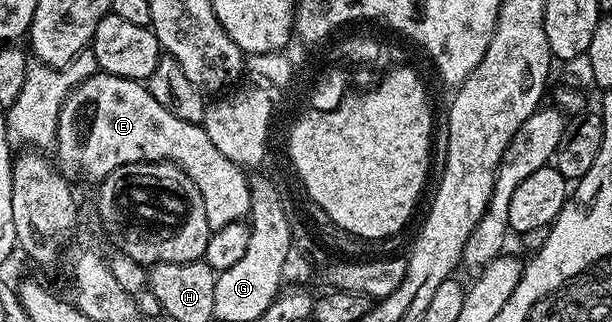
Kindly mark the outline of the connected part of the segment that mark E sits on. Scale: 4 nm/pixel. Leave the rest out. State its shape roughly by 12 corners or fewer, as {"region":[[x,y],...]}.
{"region":[[99,70],[60,110],[56,163],[94,182],[167,160],[211,233],[250,215],[251,177],[145,83]]}

